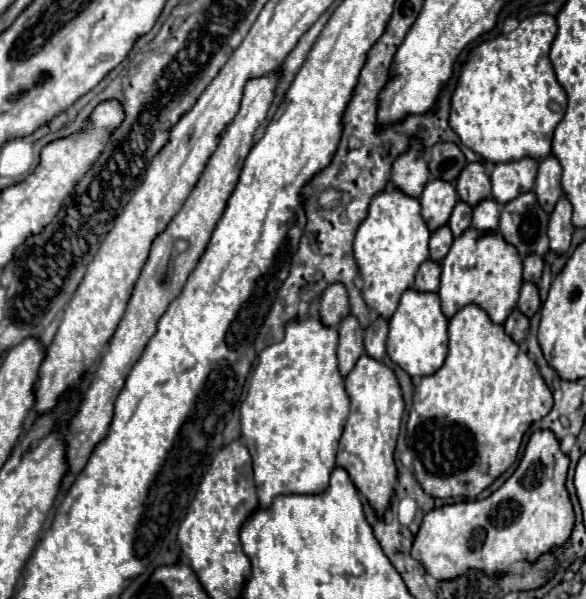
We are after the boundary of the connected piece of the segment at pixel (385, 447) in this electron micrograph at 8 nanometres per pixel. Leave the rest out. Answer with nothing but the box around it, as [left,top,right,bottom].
[336,353,404,517]

